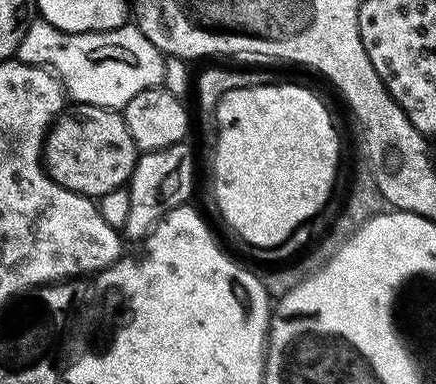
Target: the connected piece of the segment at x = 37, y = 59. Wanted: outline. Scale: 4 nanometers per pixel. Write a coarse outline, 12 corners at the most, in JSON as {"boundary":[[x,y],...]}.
{"boundary":[[37,17],[16,58],[74,104],[124,109],[165,81],[135,25],[67,33]]}

